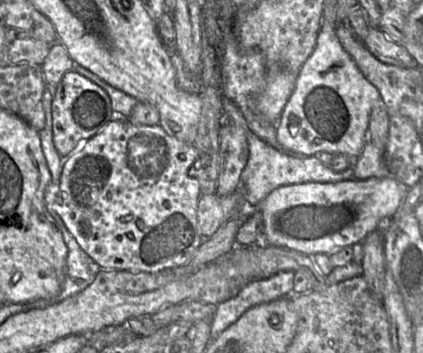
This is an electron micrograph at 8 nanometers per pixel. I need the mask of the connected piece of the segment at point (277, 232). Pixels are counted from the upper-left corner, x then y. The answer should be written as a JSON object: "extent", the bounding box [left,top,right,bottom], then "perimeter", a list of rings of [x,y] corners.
{"extent":[256,175,407,256],"perimeter":[[[391,175],[338,183],[310,182],[281,186],[273,190],[256,207],[263,216],[264,230],[260,242],[267,246],[286,248],[309,256],[318,253],[329,255],[337,249],[363,242],[370,233],[379,229],[385,221],[397,213],[406,191],[407,188]]]}

